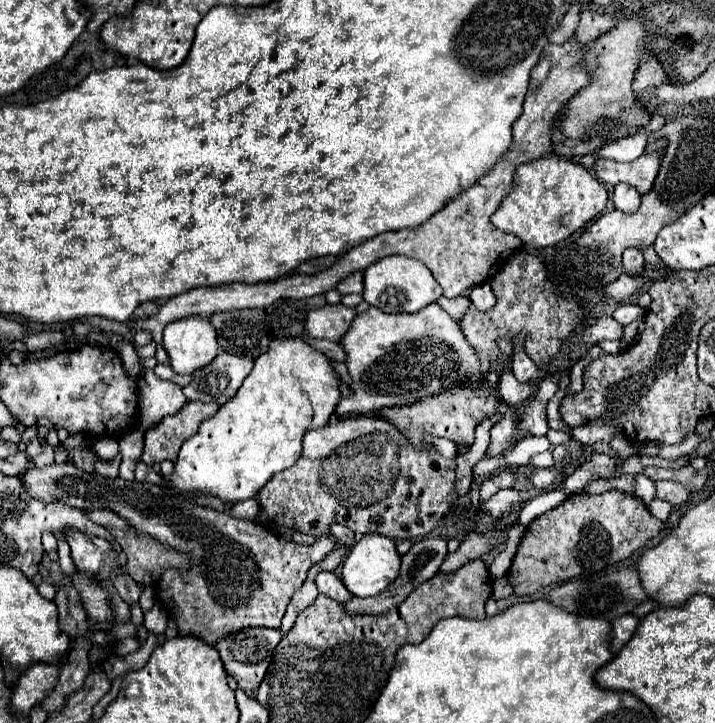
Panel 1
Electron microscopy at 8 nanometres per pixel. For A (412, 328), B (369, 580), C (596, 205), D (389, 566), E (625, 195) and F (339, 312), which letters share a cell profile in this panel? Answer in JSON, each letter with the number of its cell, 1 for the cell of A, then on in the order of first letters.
{"A":1,"B":2,"C":3,"D":2,"E":4,"F":5}

